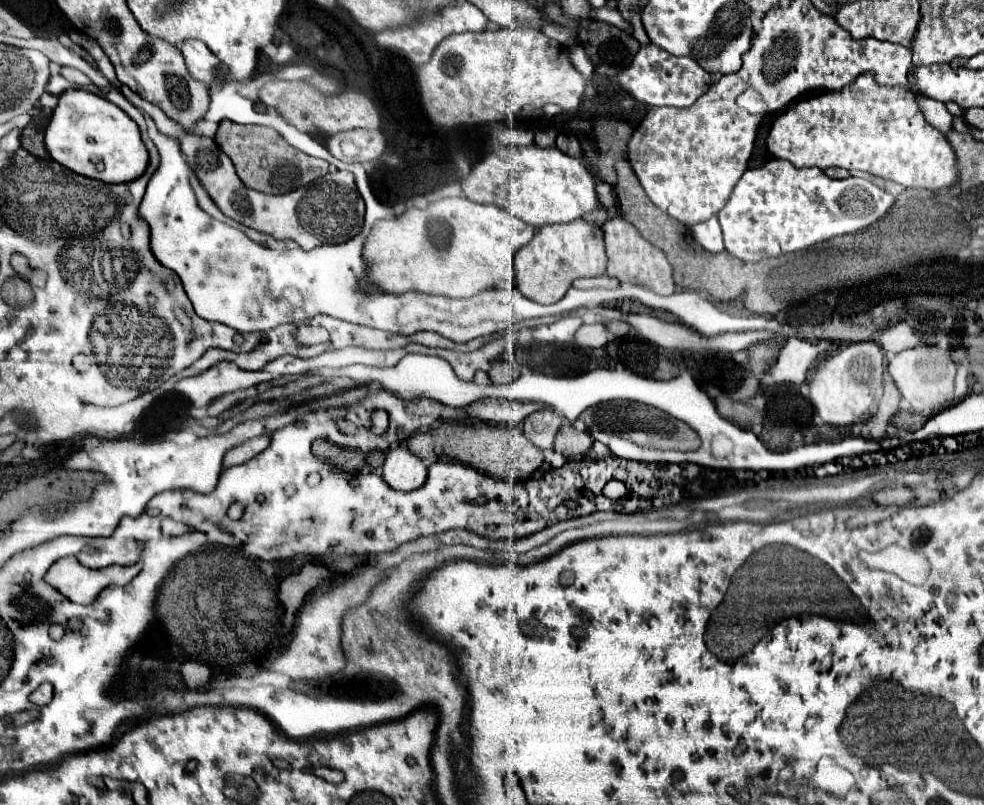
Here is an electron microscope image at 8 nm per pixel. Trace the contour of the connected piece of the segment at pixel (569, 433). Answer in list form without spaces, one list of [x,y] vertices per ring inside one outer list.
[[[564,424],[556,434],[554,450],[564,456],[578,456],[578,454],[586,454],[592,442],[594,440],[588,432],[578,432],[570,424]]]

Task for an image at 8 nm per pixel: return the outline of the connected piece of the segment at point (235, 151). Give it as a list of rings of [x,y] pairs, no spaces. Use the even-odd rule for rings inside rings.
[[[222,120],[214,140],[220,146],[220,150],[234,162],[240,180],[248,188],[264,192],[264,194],[292,192],[328,172],[328,162],[324,162],[320,158],[312,158],[312,156],[292,148],[276,130],[266,128],[266,126],[242,126],[242,124],[236,124],[230,120]],[[262,162],[266,164],[266,168],[262,168]],[[310,168],[320,168],[320,170],[310,172]]]

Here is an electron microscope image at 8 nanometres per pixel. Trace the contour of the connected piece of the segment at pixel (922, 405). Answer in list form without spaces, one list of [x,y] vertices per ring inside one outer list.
[[[944,344],[918,346],[912,350],[904,350],[904,352],[890,358],[888,372],[894,378],[900,394],[912,404],[916,414],[930,418],[930,416],[950,408],[956,402],[956,396],[954,396],[956,364],[952,362],[950,352],[944,358]]]

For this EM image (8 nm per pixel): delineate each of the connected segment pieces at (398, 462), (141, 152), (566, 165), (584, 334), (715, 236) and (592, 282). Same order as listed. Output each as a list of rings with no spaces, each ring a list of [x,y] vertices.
[[[394,446],[386,452],[382,478],[394,490],[412,492],[426,482],[426,466],[408,448]]]
[[[80,88],[66,90],[58,96],[58,106],[54,108],[50,124],[46,128],[46,150],[64,168],[68,168],[76,174],[88,176],[88,178],[102,180],[102,182],[136,180],[140,174],[144,174],[144,170],[148,166],[148,152],[146,152],[146,146],[140,138],[140,130],[132,122],[132,118],[124,110],[120,110],[116,104],[108,102],[106,98],[96,96],[88,90],[80,90]]]
[[[536,144],[522,148],[504,146],[480,160],[468,178],[462,180],[462,190],[470,200],[496,204],[504,210],[508,208],[510,214],[536,228],[572,222],[586,212],[596,210],[600,202],[594,186],[594,178],[580,160],[564,154],[556,146],[540,148]]]
[[[584,324],[574,334],[574,342],[580,348],[602,348],[608,344],[608,330],[604,324]]]
[[[712,216],[708,222],[700,222],[700,224],[692,226],[692,236],[708,252],[722,252],[724,250],[722,230],[720,230],[716,216]]]
[[[604,276],[604,278],[586,278],[586,280],[580,278],[572,286],[576,286],[576,288],[616,288],[618,280],[610,278],[610,276]]]

